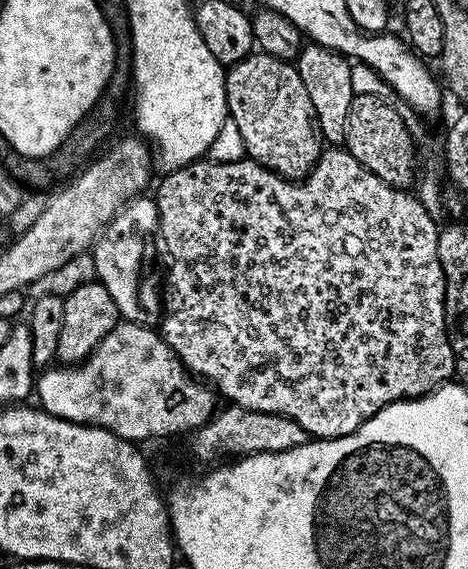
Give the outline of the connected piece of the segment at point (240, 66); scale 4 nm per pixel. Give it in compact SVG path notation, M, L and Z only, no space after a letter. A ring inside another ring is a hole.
M253 51L249 57L242 59L225 72L224 86L228 115L234 123L238 123L238 132L242 135L245 154L280 177L289 179L307 177L310 170L315 167L320 154L324 152L326 142L320 136L314 103L310 103L310 95L302 83L302 76L297 66L291 61L275 58L274 55Z

